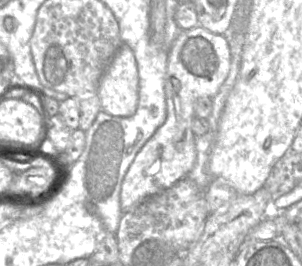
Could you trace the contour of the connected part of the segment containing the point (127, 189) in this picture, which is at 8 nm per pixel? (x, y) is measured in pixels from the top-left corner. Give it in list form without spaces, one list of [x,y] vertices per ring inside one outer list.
[[[196,26],[179,32],[168,52],[167,58],[164,88],[167,104],[167,119],[139,150],[125,174],[120,193],[122,213],[131,211],[147,198],[168,189],[187,177],[192,171],[197,158],[195,134],[192,130],[192,122],[195,117],[194,102],[199,97],[215,96],[226,80],[230,66],[231,51],[224,35],[213,33],[202,26]]]

